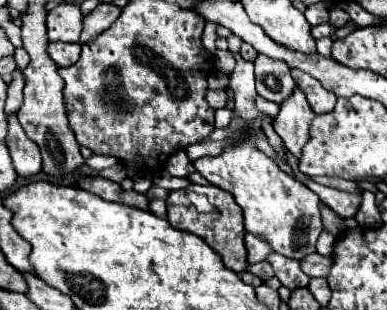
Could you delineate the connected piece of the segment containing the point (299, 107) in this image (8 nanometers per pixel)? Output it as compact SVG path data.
M295 84L293 94L281 102L281 110L273 122L275 132L281 136L283 144L295 158L301 156L301 148L309 140L309 126L313 118L315 114L303 90Z

